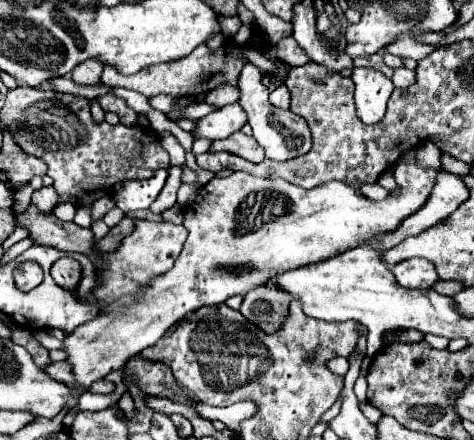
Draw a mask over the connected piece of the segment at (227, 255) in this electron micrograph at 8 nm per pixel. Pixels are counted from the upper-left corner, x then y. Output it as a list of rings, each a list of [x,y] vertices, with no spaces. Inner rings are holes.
[[[414,150],[402,152],[402,156],[396,162],[396,168],[398,168],[396,182],[398,182],[398,188],[402,190],[396,198],[388,196],[382,202],[374,202],[374,200],[370,202],[368,198],[360,198],[354,188],[342,182],[328,182],[312,190],[304,190],[286,180],[254,178],[246,172],[232,172],[226,178],[214,176],[206,186],[202,186],[198,198],[184,208],[182,224],[190,230],[190,234],[174,268],[158,276],[158,280],[150,282],[150,288],[146,288],[146,296],[138,300],[134,308],[126,312],[122,312],[120,308],[114,308],[114,312],[98,314],[94,320],[84,322],[74,332],[66,334],[62,342],[52,338],[50,334],[44,334],[40,338],[44,348],[66,352],[66,362],[72,366],[72,374],[76,380],[76,388],[72,388],[72,398],[78,400],[80,394],[84,394],[92,382],[102,380],[106,374],[122,368],[124,362],[128,362],[144,348],[154,346],[168,332],[168,328],[174,326],[178,320],[182,320],[188,312],[194,312],[202,306],[222,304],[234,294],[244,296],[248,290],[254,290],[266,284],[266,280],[280,276],[282,272],[294,270],[318,260],[326,260],[330,256],[336,256],[338,252],[366,244],[366,240],[374,238],[376,234],[396,230],[406,216],[414,214],[418,208],[424,206],[440,174],[440,170],[436,168],[424,168],[422,164],[418,164]]]

